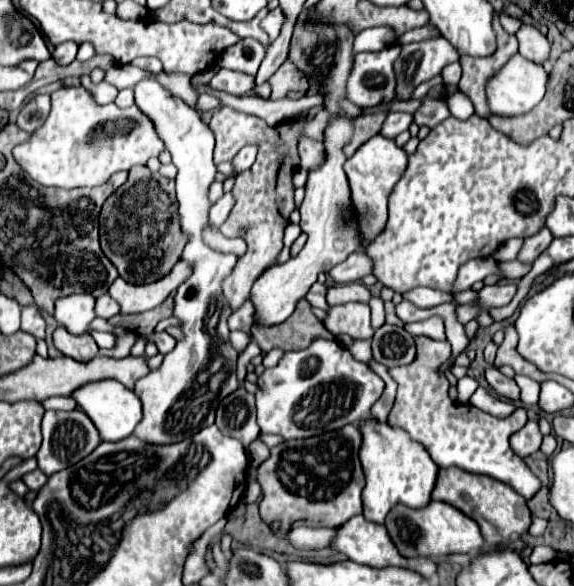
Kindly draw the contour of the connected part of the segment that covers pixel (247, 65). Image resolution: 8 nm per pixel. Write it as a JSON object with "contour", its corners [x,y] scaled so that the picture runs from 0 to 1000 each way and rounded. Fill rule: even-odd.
{"contour":[[[434,63],[434,67],[420,67],[409,77],[395,80],[382,97],[382,111],[389,118],[448,128],[448,118],[458,97],[462,97],[462,80],[451,70]]]}

